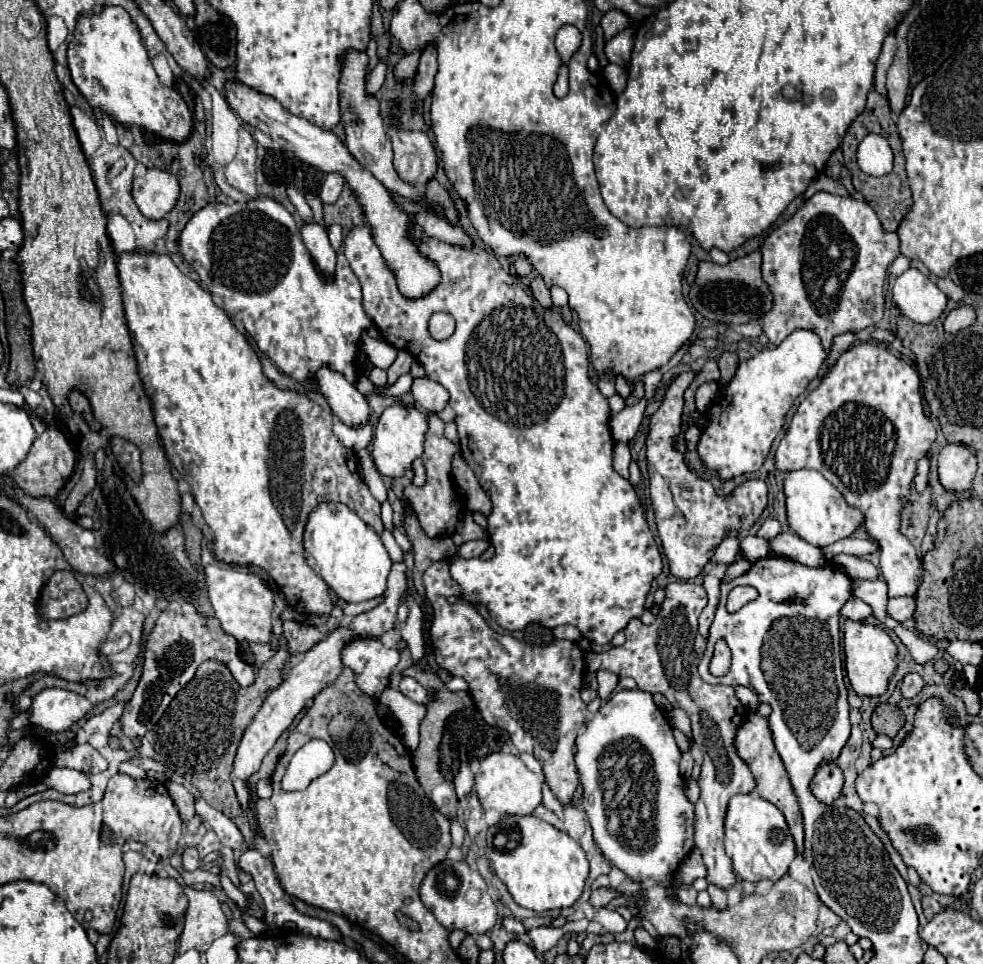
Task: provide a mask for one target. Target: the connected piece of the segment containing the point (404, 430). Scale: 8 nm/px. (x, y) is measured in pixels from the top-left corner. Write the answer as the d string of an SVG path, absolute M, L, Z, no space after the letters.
M402 402L390 404L382 416L378 418L374 440L372 440L372 458L380 474L384 476L402 476L404 470L410 468L412 460L422 456L424 450L424 440L428 432L428 414L422 412L420 408L406 408Z

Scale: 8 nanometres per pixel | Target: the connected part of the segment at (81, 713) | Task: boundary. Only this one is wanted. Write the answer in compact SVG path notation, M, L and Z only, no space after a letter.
M46 688L32 700L30 722L50 732L64 732L84 718L90 708L92 702L86 696L62 688Z

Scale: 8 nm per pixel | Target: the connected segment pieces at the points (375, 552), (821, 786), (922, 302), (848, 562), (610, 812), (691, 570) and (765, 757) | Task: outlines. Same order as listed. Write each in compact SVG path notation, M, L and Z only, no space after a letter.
M320 502L310 512L306 524L308 526L304 532L304 550L308 556L314 558L324 582L344 602L364 602L384 594L392 560L380 536L356 512L352 512L342 502Z
M822 762L816 768L816 774L810 782L810 790L822 804L832 804L832 800L836 800L842 794L842 784L844 784L844 776L838 764Z
M914 268L896 278L892 298L900 312L918 324L934 322L944 312L948 302L944 292L940 292L928 276Z
M836 554L832 558L832 564L842 568L848 576L858 578L858 580L876 580L878 578L878 570L874 568L872 562L858 560L856 556L850 556L850 554Z
M620 690L600 706L576 738L576 768L582 784L582 804L594 832L594 842L604 858L634 882L654 880L668 886L680 862L694 848L694 804L686 796L686 782L680 778L680 750L672 736L670 722L654 704L650 692Z
M682 372L668 388L660 408L650 416L646 438L646 462L650 480L650 500L656 516L658 536L668 558L670 574L682 580L692 580L702 574L702 568L714 556L728 530L750 530L762 516L768 504L768 486L760 478L750 478L736 486L728 496L718 496L714 486L696 476L676 450L674 438L682 432L684 390L692 384L696 372Z
M750 714L748 720L736 730L736 738L734 738L734 746L736 746L736 752L738 756L748 764L754 780L756 780L756 790L758 794L772 802L776 808L780 808L780 812L784 814L788 826L790 826L790 832L794 836L794 842L796 842L796 848L802 850L802 842L804 842L804 828L802 828L802 812L800 812L800 804L798 804L798 798L792 790L792 784L790 784L790 778L786 774L786 768L780 760L780 754L776 752L774 748L774 742L772 742L772 734L770 734L770 728L768 728L768 720L758 716L758 714Z

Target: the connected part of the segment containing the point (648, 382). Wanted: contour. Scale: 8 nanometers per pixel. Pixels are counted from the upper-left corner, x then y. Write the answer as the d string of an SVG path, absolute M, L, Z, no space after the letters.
M652 370L652 372L648 372L648 374L644 376L646 398L652 398L652 396L654 396L654 390L656 390L656 386L660 384L660 380L662 380L662 374L660 374L660 370Z

